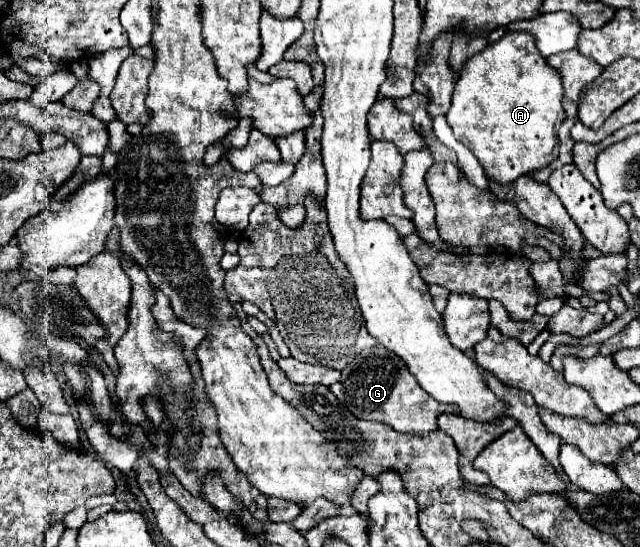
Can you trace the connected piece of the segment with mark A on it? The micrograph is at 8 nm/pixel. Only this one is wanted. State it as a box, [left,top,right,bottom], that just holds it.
[446,33,566,183]

